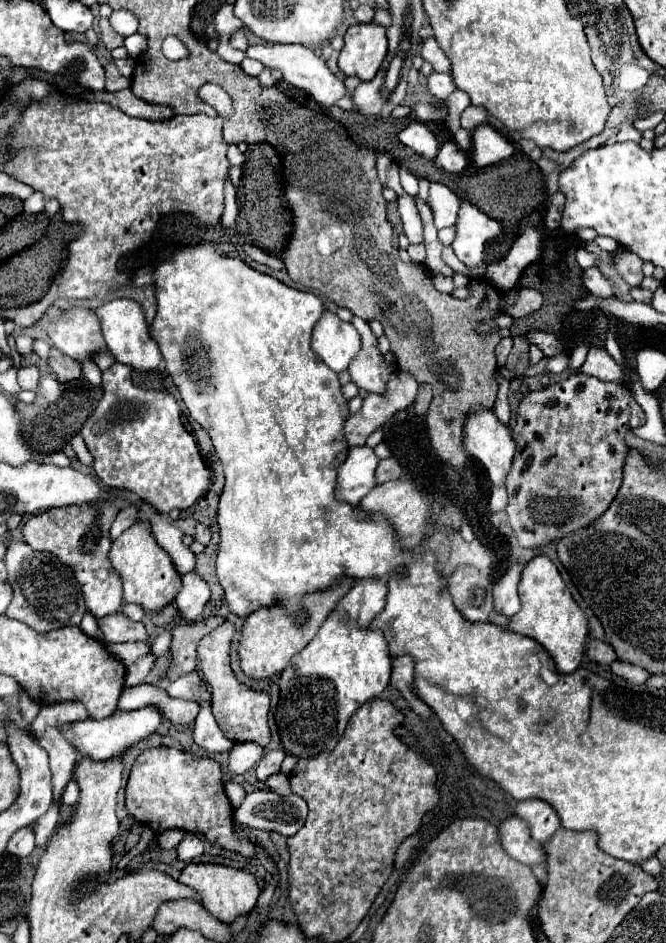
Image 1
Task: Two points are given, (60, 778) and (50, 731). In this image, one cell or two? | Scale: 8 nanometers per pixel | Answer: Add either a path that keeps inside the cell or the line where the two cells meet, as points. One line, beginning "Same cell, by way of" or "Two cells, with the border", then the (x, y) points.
Same cell, by way of (61, 755)

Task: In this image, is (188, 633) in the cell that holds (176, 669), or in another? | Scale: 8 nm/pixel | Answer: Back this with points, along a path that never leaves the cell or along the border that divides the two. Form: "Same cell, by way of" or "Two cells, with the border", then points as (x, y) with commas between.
Same cell, by way of (182, 651)

